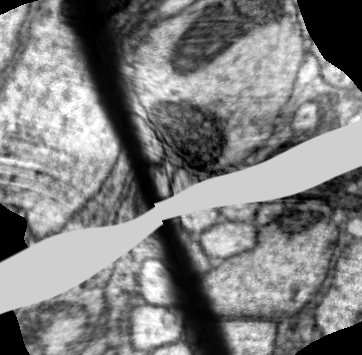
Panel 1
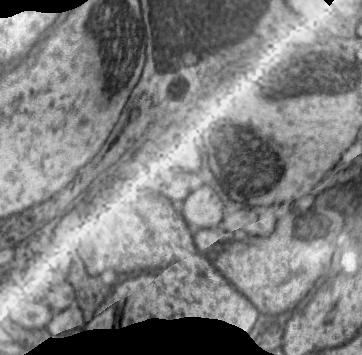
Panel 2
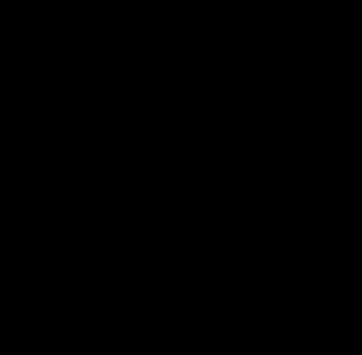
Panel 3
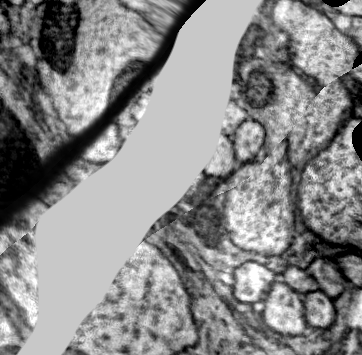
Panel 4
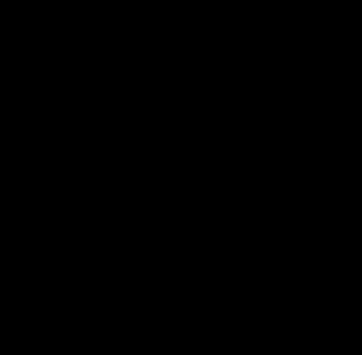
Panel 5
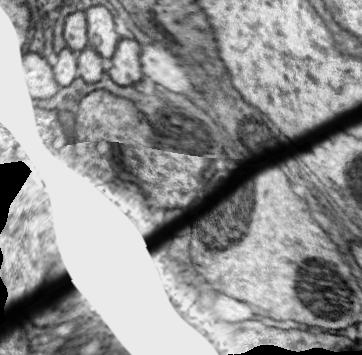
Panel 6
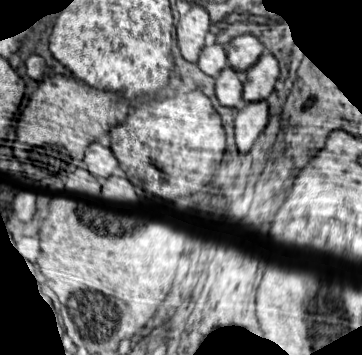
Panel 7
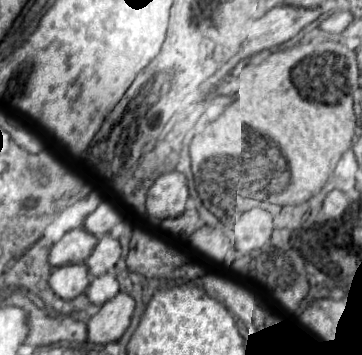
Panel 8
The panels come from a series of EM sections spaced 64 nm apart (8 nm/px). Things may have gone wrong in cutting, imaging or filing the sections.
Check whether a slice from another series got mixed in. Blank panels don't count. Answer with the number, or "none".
none

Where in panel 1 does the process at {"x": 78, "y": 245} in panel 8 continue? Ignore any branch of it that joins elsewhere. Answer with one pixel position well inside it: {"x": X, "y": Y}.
{"x": 156, "y": 327}

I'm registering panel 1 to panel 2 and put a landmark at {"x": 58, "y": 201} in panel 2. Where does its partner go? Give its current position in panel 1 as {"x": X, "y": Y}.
{"x": 109, "y": 191}

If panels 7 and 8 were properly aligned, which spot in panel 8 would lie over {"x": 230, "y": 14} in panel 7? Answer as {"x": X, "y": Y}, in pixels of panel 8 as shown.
{"x": 59, "y": 328}

